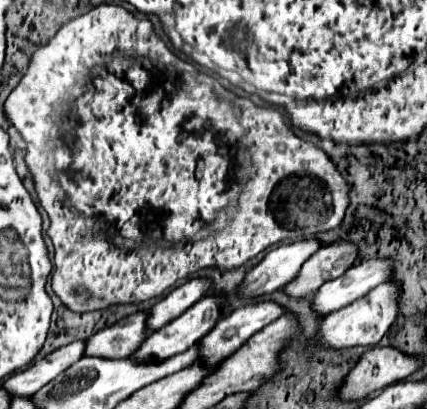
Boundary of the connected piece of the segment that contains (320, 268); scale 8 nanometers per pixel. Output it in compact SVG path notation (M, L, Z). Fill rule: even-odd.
M335 241L319 249L305 261L299 275L285 285L285 291L293 297L305 297L317 291L323 283L341 277L351 265L355 265L355 241Z

